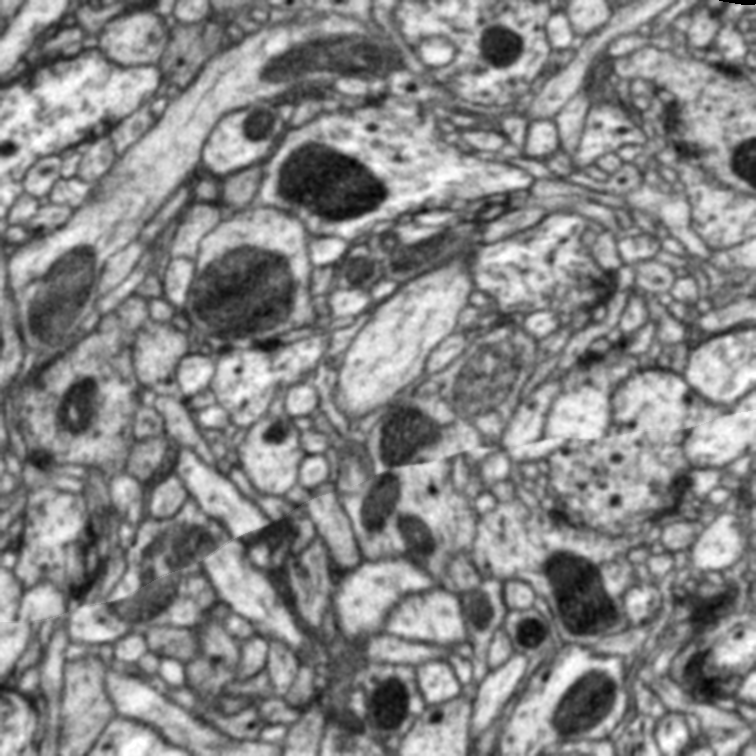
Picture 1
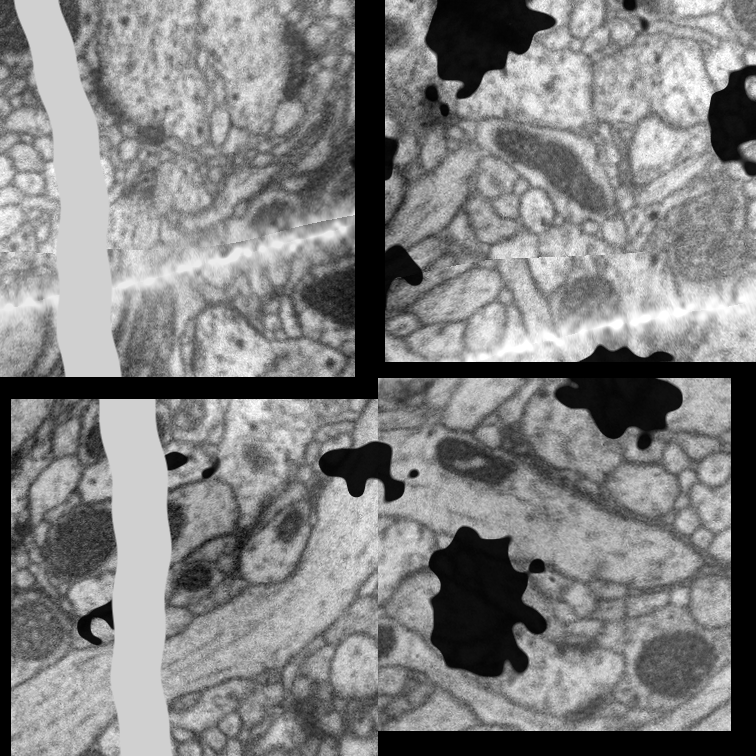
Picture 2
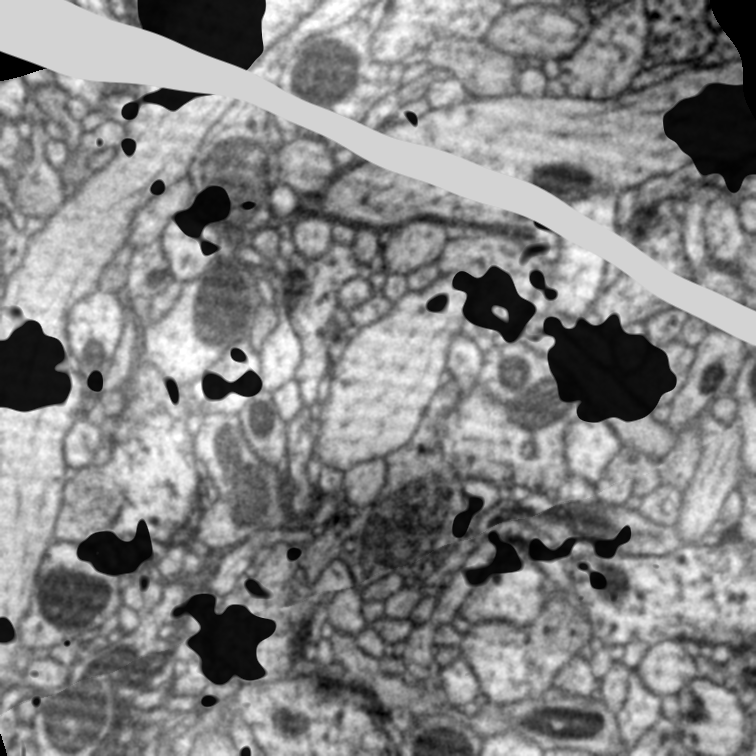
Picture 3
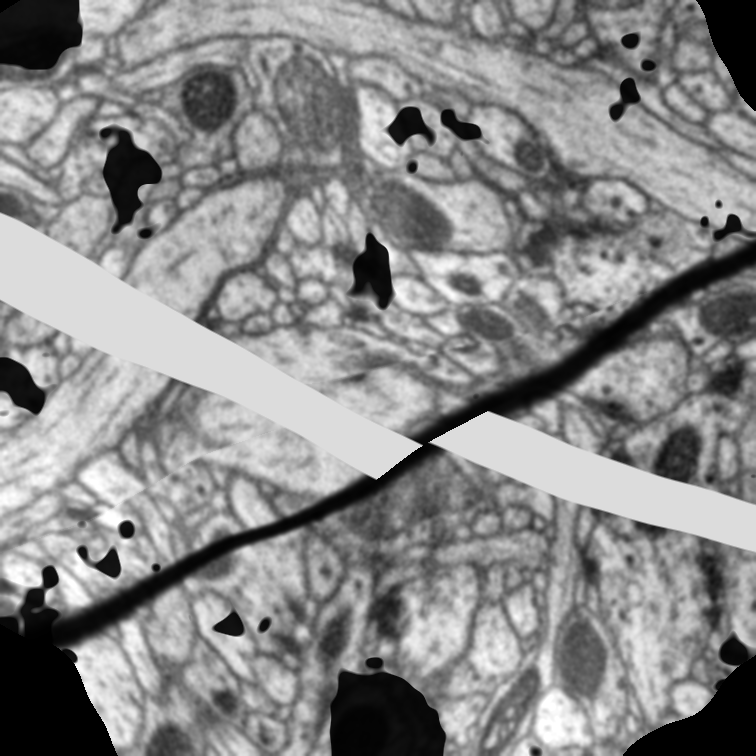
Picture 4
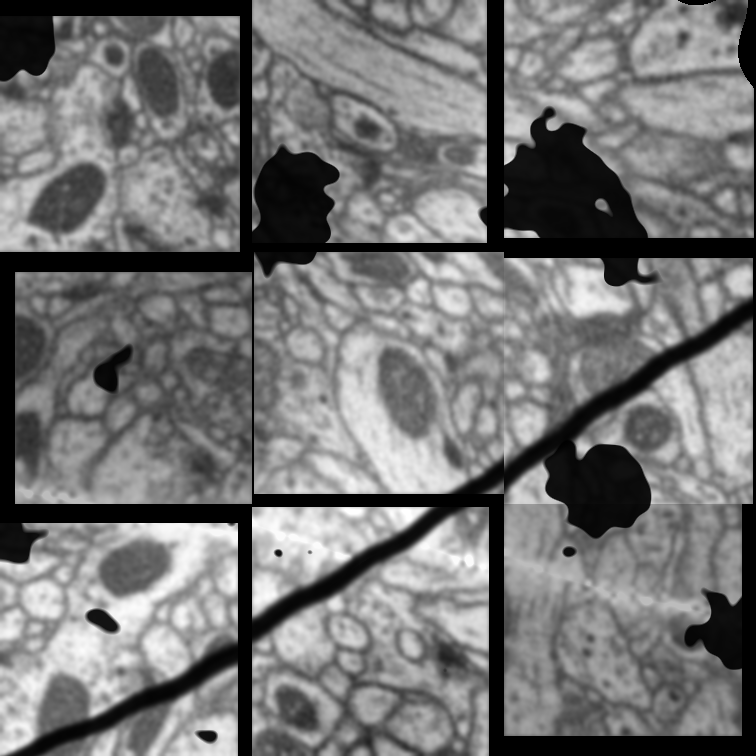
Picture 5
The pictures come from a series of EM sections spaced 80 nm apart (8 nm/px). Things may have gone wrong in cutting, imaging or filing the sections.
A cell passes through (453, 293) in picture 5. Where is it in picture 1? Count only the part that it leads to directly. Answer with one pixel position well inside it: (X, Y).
(352, 302)

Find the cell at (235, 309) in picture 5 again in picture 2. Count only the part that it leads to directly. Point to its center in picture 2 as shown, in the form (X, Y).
(3, 223)

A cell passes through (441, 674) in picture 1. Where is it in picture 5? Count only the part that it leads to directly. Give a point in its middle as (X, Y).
(349, 634)

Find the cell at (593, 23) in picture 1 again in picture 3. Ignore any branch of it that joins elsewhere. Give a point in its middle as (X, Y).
(47, 671)

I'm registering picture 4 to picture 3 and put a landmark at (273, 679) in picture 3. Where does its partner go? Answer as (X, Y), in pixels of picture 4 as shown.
(660, 416)

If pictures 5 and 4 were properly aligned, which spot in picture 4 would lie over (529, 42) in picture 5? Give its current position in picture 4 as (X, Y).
(589, 25)

